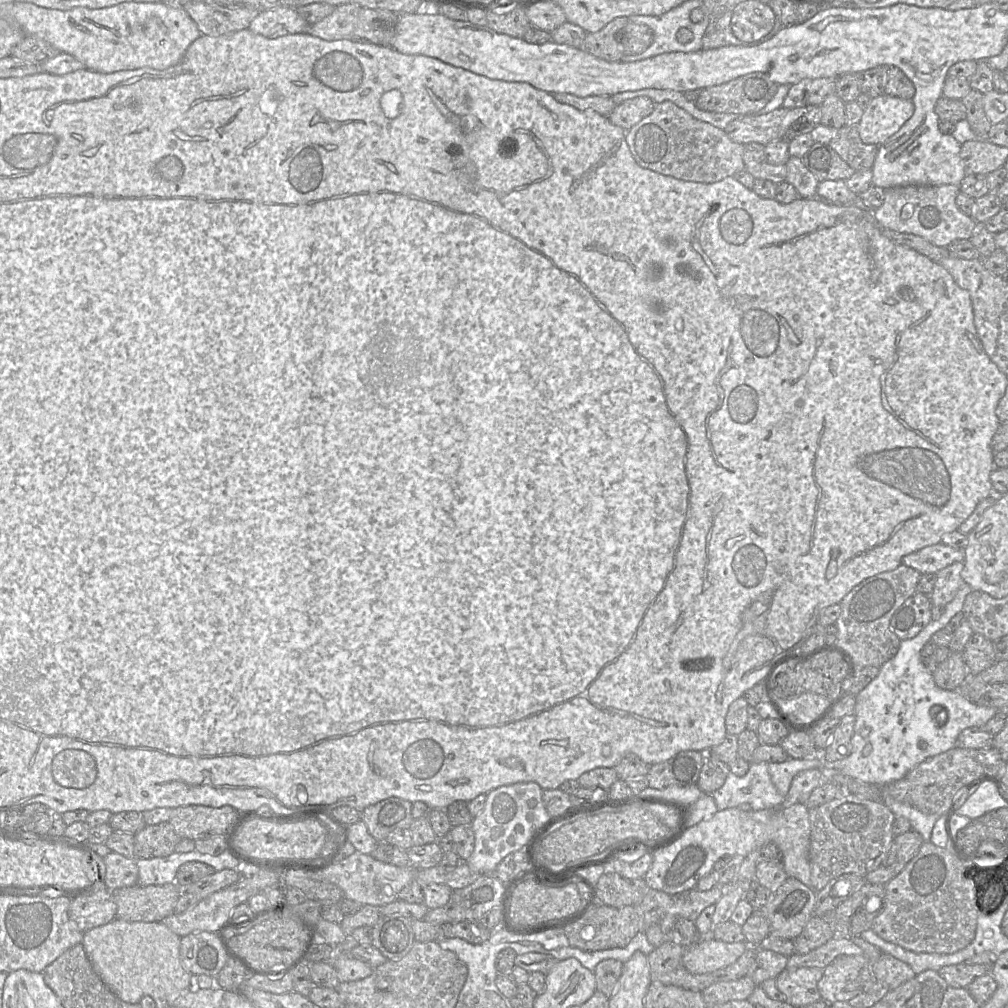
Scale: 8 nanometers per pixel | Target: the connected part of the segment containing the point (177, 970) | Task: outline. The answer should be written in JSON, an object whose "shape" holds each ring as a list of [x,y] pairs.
{"shape":[[[119,918],[84,932],[82,945],[91,965],[108,989],[120,1000],[139,1004],[143,996],[151,996],[160,1004],[172,1004],[181,994],[194,987],[194,977],[187,972],[180,960],[180,936],[162,922],[133,922]]]}

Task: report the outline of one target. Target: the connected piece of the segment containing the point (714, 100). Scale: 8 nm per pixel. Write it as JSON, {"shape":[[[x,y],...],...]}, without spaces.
{"shape":[[[753,72],[700,90],[694,104],[698,109],[708,112],[763,114],[761,110],[776,94],[778,86],[767,75]]]}

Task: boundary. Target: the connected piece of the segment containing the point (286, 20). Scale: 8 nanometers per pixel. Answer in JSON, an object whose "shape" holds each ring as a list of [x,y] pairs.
{"shape":[[[278,6],[261,11],[250,23],[248,29],[266,38],[305,33],[310,26],[293,7]]]}

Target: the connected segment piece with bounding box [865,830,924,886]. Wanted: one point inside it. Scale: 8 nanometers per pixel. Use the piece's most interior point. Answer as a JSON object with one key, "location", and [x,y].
{"location":[904,847]}

